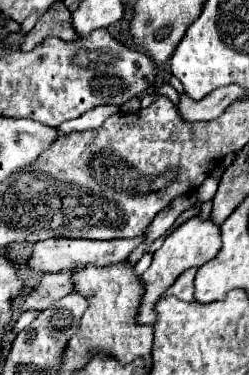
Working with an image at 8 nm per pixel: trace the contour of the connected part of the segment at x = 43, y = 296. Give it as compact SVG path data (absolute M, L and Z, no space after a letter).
M70 272L44 274L40 280L40 286L22 300L22 310L46 310L56 300L72 292L74 292L74 282L72 282Z

